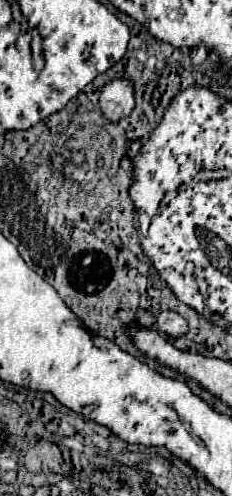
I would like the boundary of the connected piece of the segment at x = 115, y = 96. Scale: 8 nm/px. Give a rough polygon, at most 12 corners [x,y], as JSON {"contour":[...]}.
{"contour":[[114,78],[100,92],[100,110],[128,116],[134,108],[131,82]]}

